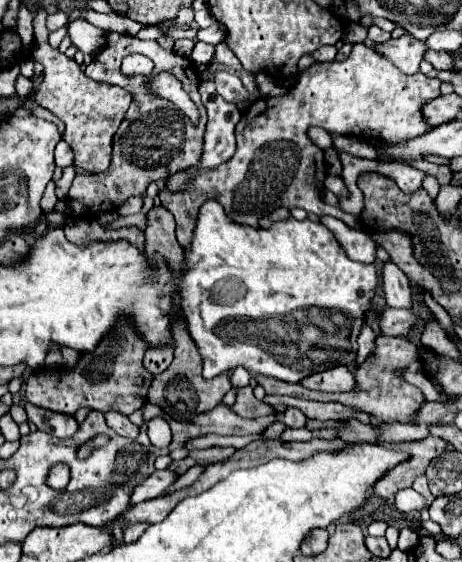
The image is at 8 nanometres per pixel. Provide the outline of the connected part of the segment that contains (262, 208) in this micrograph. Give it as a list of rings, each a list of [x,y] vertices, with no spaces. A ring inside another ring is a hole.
[[[354,44],[350,56],[344,62],[316,62],[308,70],[298,74],[296,84],[290,88],[286,96],[276,96],[276,98],[262,98],[254,102],[242,116],[242,120],[236,126],[236,152],[234,156],[226,162],[220,164],[218,168],[212,170],[200,170],[190,182],[186,190],[170,192],[166,184],[160,184],[160,202],[172,212],[176,220],[176,238],[182,248],[188,248],[188,242],[192,238],[192,228],[196,224],[196,212],[200,204],[208,198],[220,202],[228,216],[236,222],[248,224],[248,226],[258,226],[258,218],[262,214],[268,214],[270,210],[284,206],[284,208],[304,208],[306,212],[312,212],[316,216],[322,216],[328,212],[330,216],[340,218],[352,228],[360,228],[356,216],[346,214],[338,210],[336,206],[328,206],[322,202],[320,190],[322,182],[326,178],[324,172],[324,152],[306,136],[306,130],[310,126],[320,126],[324,130],[336,132],[336,134],[354,134],[358,138],[374,138],[382,140],[386,144],[400,144],[408,142],[412,138],[418,138],[422,134],[428,134],[432,126],[426,124],[422,116],[422,108],[426,102],[434,100],[440,96],[440,80],[438,78],[428,78],[422,72],[416,74],[404,74],[398,70],[390,60],[384,56],[378,56],[374,50],[366,48],[364,44]]]

